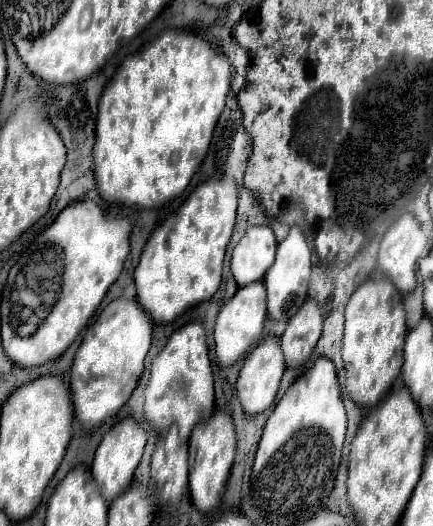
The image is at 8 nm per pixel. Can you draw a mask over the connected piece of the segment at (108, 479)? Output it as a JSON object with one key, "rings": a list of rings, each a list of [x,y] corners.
{"rings":[[[124,418],[118,422],[100,442],[94,462],[92,462],[92,478],[98,484],[104,500],[110,504],[114,498],[118,498],[134,480],[134,470],[140,464],[142,452],[146,446],[146,430],[142,424],[138,424],[132,418]]]}

